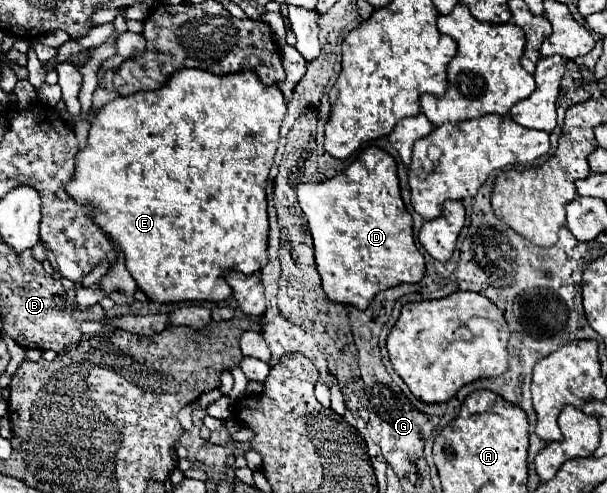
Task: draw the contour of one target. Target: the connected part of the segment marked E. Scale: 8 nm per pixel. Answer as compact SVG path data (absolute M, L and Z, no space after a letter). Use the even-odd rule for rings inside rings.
M179 70L179 74L171 76L171 82L159 90L137 92L131 96L119 96L105 104L91 122L87 146L75 156L75 172L73 180L65 184L65 192L83 206L93 206L93 222L109 236L113 244L123 250L125 266L137 282L137 288L147 294L149 300L159 304L169 302L223 302L231 298L231 286L225 282L225 272L235 270L243 274L259 272L267 262L267 240L269 240L269 218L267 218L267 176L273 164L273 156L277 152L279 128L287 110L287 102L277 86L263 86L255 74L229 74L227 78L219 78L207 74L203 70Z

